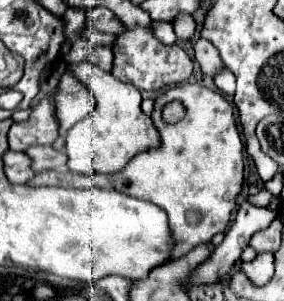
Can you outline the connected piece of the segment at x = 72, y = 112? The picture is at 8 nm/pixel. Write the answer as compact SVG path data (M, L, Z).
M68 70L60 80L58 96L54 100L62 136L72 124L82 120L94 108L94 96L90 96L90 90L80 80L76 80Z

